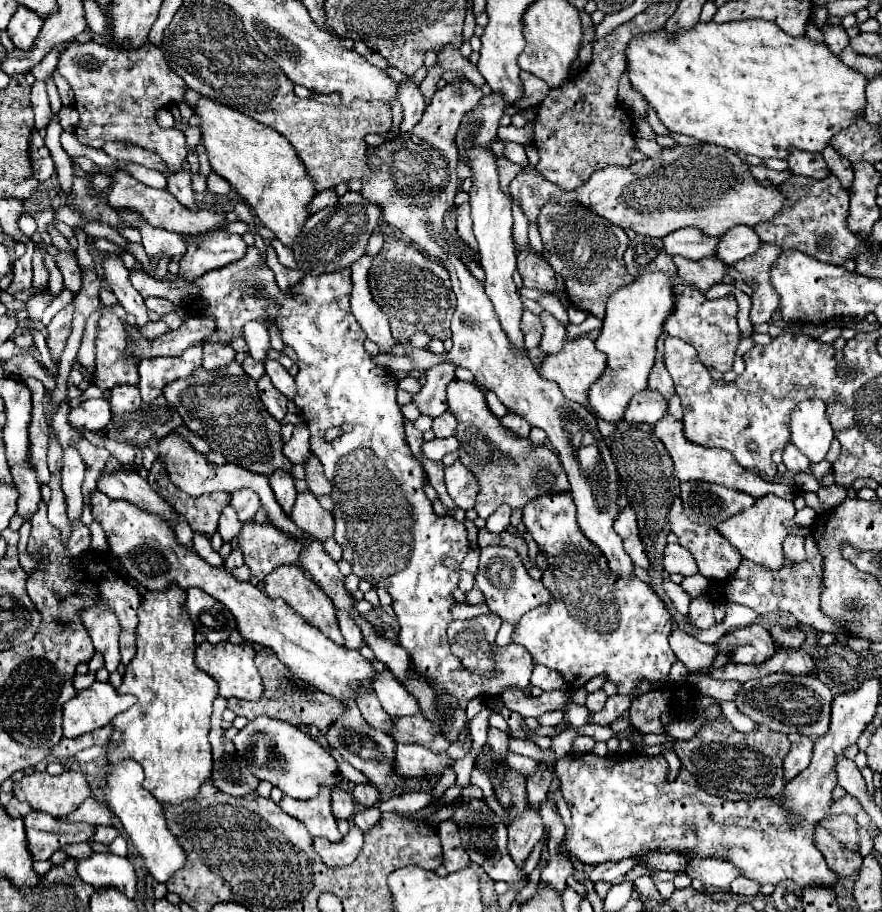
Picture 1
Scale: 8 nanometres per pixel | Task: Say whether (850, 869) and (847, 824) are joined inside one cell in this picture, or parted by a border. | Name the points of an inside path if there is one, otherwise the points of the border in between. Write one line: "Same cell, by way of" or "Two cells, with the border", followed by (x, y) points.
Two cells, with the border (820, 821), (828, 831), (834, 834), (834, 837), (840, 843), (843, 843), (848, 849), (858, 850)

